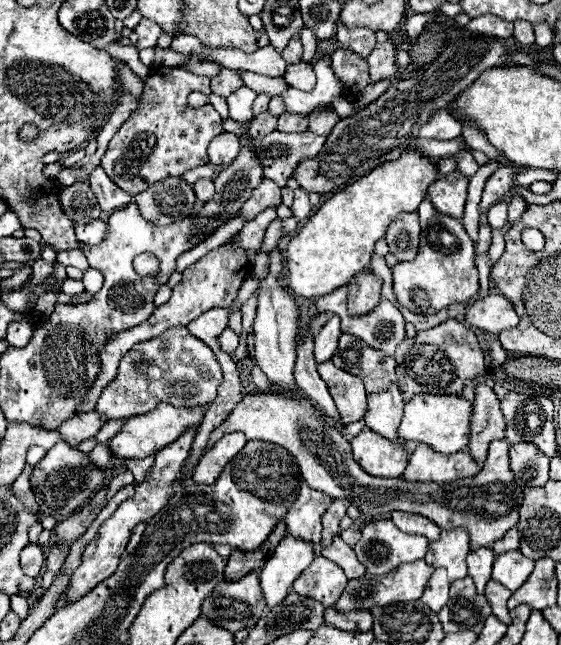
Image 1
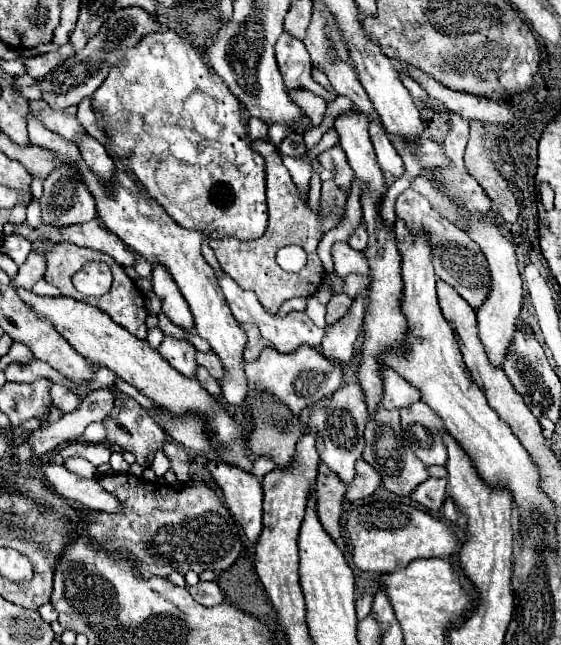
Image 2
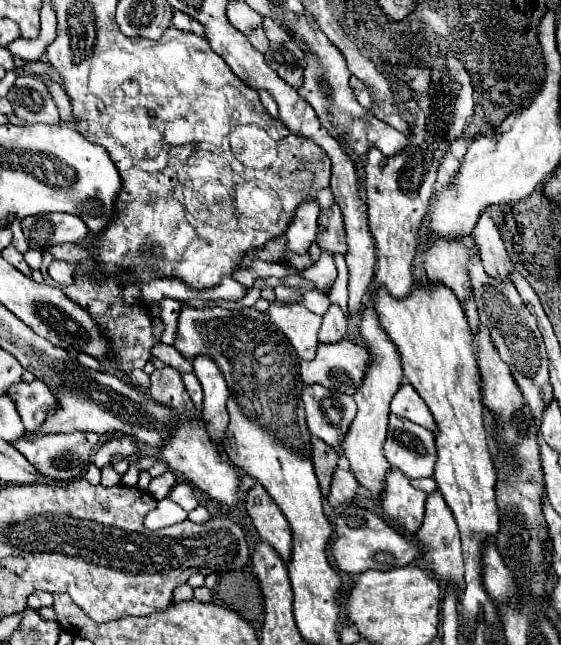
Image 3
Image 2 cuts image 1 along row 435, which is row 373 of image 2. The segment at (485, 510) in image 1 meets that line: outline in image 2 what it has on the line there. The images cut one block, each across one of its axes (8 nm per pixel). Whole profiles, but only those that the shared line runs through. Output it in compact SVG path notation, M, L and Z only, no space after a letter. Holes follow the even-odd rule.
M300 346L292 354L280 354L274 348L264 348L258 360L254 362L244 360L244 372L248 386L252 390L272 394L278 402L286 404L294 416L298 416L304 406L310 406L320 398L334 394L342 382L342 366L324 358L322 352L310 346ZM198 352L196 354L196 360L198 360L198 364L200 366L204 366L216 380L222 380L222 376L224 376L224 366L222 366L222 362L220 362L220 358L216 358L216 354L212 354L212 352Z

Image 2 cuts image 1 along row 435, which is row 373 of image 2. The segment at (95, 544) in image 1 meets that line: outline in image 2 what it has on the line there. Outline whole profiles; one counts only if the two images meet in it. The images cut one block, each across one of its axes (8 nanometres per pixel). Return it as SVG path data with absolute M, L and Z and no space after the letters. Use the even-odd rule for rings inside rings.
M168 336L168 338L164 338L164 342L160 344L158 350L184 376L194 376L196 374L196 366L198 366L196 348L188 340Z

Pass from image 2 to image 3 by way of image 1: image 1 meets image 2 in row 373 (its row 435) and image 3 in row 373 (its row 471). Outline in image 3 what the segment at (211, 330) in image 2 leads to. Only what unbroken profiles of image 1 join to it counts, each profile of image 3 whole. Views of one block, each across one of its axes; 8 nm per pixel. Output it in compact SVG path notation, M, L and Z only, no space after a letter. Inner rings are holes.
M200 354L194 358L194 374L198 376L202 390L204 390L204 408L202 408L202 420L206 422L206 430L214 442L220 442L224 436L224 430L228 426L228 412L226 402L230 398L228 386L224 382L224 376L220 374L220 368L212 358Z

